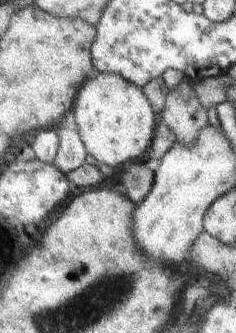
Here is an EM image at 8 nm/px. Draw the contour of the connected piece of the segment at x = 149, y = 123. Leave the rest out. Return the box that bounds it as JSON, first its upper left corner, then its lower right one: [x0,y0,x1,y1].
[74,73,160,169]

